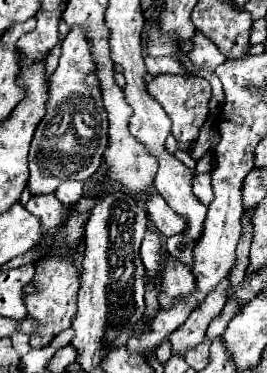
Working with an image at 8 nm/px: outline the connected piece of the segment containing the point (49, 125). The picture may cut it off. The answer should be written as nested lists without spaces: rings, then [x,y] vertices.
[[[72,28],[62,44],[62,56],[56,72],[50,78],[50,96],[46,116],[40,120],[28,162],[32,194],[56,192],[64,180],[86,180],[102,164],[102,154],[108,146],[108,114],[102,104],[98,84],[98,68],[90,56],[90,44],[84,28]]]

